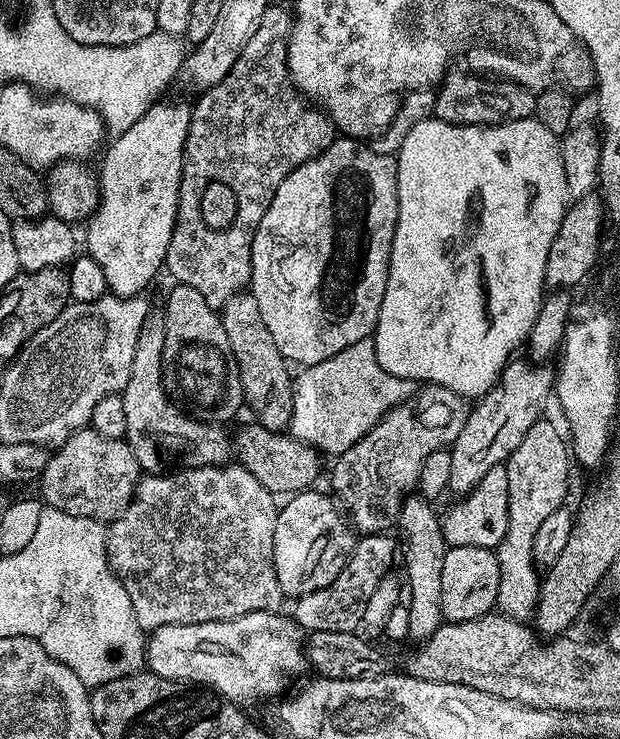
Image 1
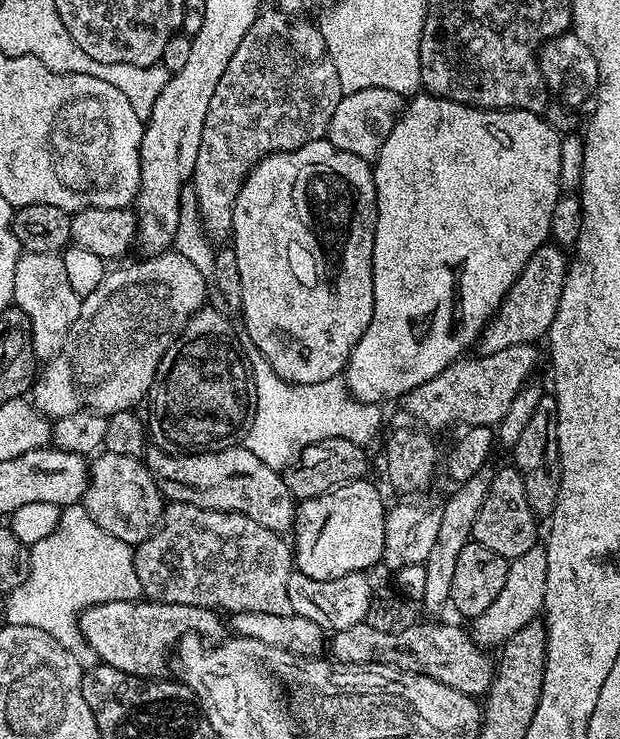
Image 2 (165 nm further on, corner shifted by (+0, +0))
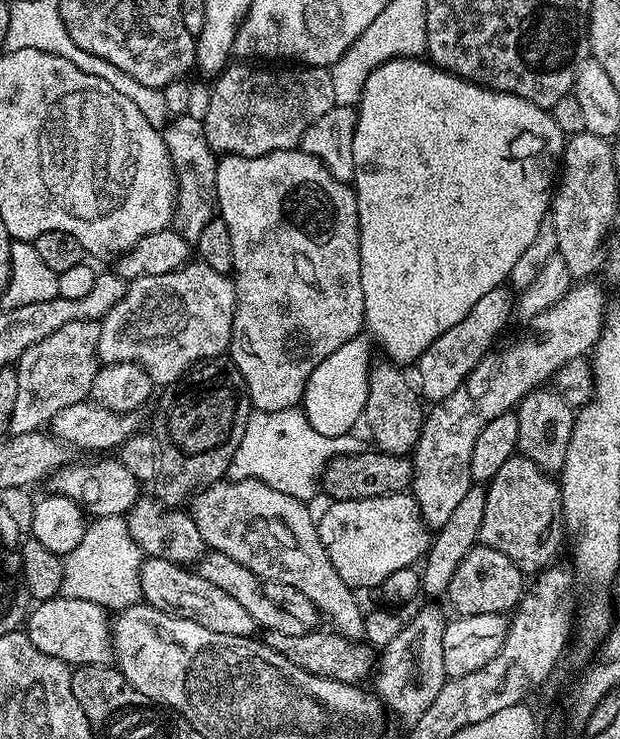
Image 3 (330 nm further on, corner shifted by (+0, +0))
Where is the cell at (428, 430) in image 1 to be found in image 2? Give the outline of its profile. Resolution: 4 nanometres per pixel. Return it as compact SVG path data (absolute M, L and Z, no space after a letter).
M519 344L506 346L506 350L498 350L494 354L472 354L456 360L446 370L442 370L442 374L430 378L430 382L422 382L422 386L409 392L406 397L408 408L428 430L452 428L455 424L499 425L506 410L510 410L510 402L514 402L518 390L529 383L531 376L528 375L536 364L536 350L533 345Z

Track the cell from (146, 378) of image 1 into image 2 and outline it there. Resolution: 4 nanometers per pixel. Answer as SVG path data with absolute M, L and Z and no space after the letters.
M152 446L142 459L165 501L219 512L237 512L281 534L287 533L296 519L297 501L293 500L283 475L277 469L266 466L262 458L254 458L246 447L173 454Z

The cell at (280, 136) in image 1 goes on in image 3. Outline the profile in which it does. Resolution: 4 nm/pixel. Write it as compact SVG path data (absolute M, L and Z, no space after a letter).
M229 63L215 77L216 85L208 96L208 109L202 112L206 142L216 154L265 156L295 148L309 126L337 105L328 68L284 66L288 68L275 72L272 68L251 68L248 64L251 63Z

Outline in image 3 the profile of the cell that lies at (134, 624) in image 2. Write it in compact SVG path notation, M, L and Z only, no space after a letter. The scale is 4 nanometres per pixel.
M63 594L53 600L41 600L26 617L26 631L30 642L42 654L50 654L50 658L58 658L70 666L113 663L112 620L109 609L100 604Z

